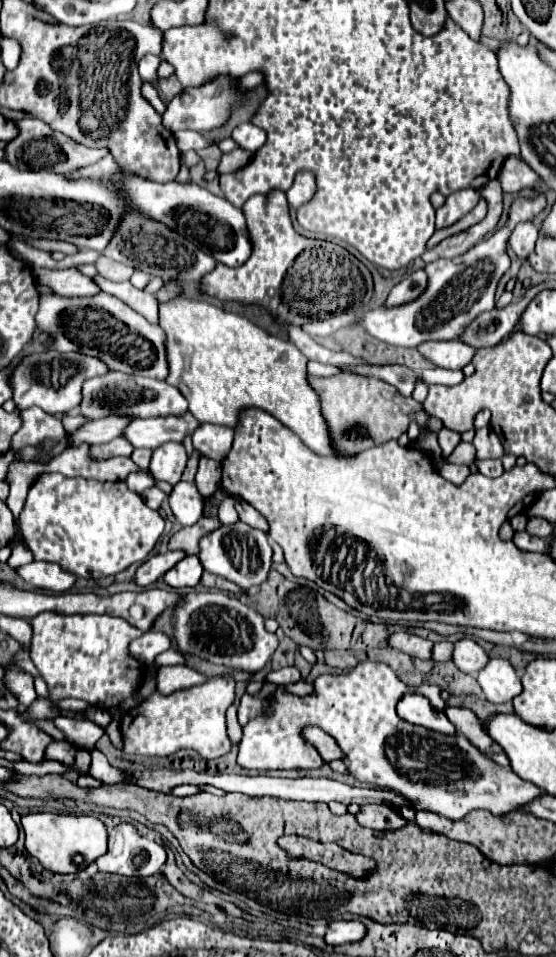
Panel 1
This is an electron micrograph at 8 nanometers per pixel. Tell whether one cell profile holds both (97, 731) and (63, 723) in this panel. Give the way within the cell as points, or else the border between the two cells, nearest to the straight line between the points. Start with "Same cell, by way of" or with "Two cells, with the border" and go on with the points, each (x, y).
Same cell, by way of (83, 734)

